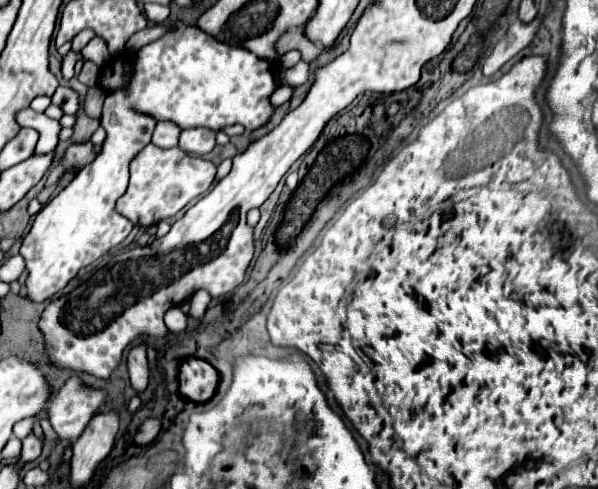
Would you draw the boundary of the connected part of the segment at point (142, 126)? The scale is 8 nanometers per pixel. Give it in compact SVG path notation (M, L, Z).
M116 91L106 95L100 123L108 133L102 151L36 215L30 233L22 241L20 255L24 257L28 273L24 287L26 297L34 303L46 301L62 291L82 267L94 263L106 251L122 243L132 231L132 223L116 213L114 205L128 189L128 163L150 143L156 121L128 109L126 93Z

